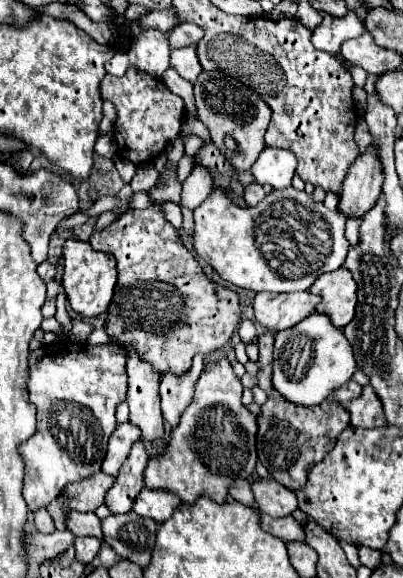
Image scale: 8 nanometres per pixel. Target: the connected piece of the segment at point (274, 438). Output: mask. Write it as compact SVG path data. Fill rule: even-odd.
M264 333L258 337L260 349L260 373L258 385L266 391L268 401L262 405L258 421L258 459L268 467L270 475L288 489L300 489L306 483L306 475L318 461L324 459L328 451L332 451L338 435L348 427L348 411L334 399L326 399L316 407L302 407L286 401L274 387L272 387L272 351L274 351L274 337L272 333Z

